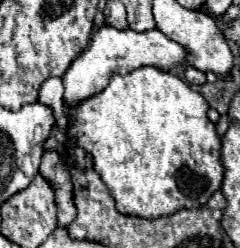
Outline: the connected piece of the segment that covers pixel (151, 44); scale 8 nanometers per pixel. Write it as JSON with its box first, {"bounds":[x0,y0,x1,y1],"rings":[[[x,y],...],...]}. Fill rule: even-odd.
{"bounds":[62,25,186,105],"rings":[[[104,25],[102,29],[98,29],[92,35],[92,43],[72,61],[72,65],[68,67],[68,71],[64,73],[62,81],[64,81],[64,103],[66,105],[78,105],[90,97],[94,97],[96,93],[100,93],[110,77],[114,73],[126,75],[138,67],[158,67],[158,69],[172,69],[180,63],[186,63],[186,51],[184,47],[180,47],[176,41],[170,41],[162,31],[152,29],[152,31],[132,31],[132,29],[124,29],[118,31],[110,25]]]}

